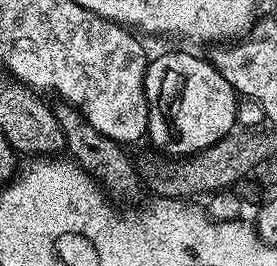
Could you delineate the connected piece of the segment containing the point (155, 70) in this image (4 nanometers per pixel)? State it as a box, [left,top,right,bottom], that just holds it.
[149,54,237,156]

